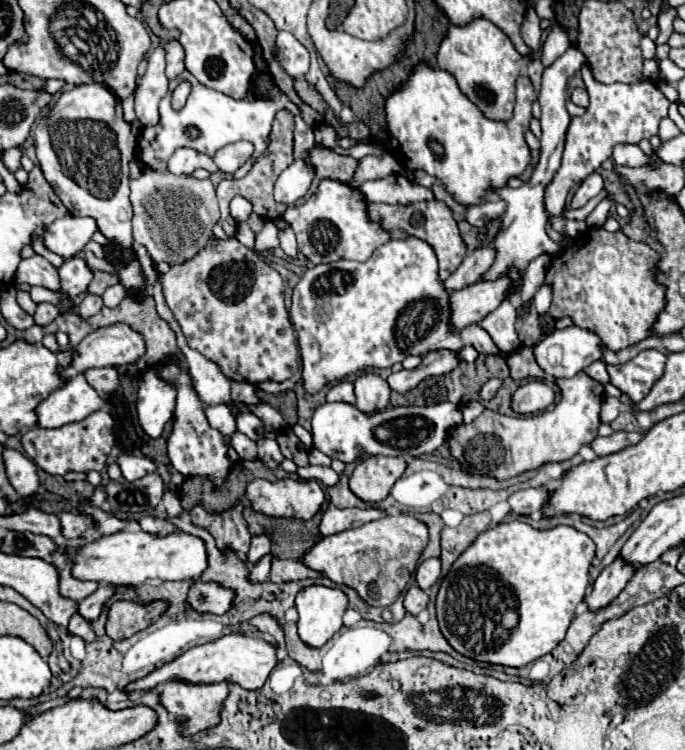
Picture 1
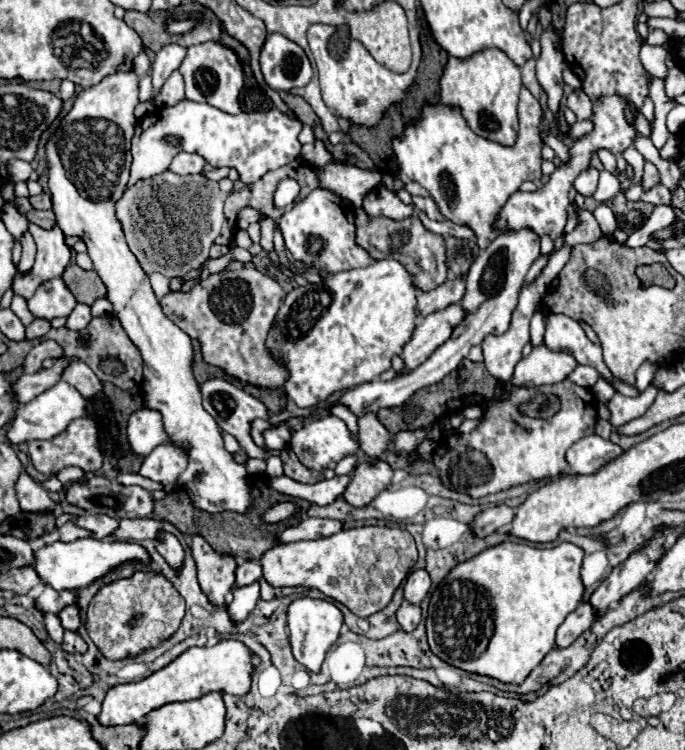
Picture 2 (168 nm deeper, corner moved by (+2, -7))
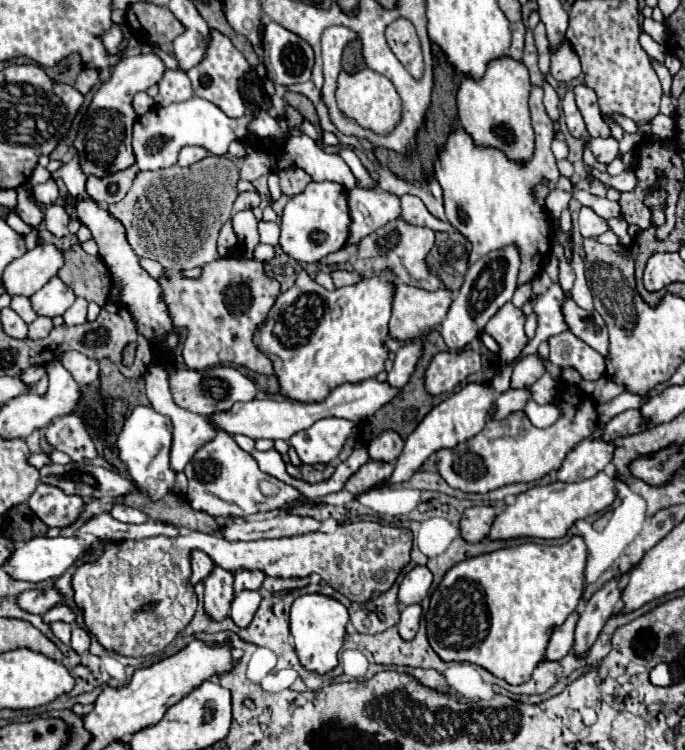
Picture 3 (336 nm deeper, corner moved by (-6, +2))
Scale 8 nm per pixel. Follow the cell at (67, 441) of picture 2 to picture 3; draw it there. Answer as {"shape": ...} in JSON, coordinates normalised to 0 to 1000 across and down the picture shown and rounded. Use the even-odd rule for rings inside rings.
{"shape":[[[111,551],[79,559],[76,567],[64,575],[64,580],[73,596],[102,607],[105,615],[137,612],[143,607],[123,559]]]}

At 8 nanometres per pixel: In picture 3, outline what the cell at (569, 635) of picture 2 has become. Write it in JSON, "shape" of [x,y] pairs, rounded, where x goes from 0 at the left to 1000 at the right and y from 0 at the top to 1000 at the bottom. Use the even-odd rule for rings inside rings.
{"shape":[[[838,815],[835,820],[829,820],[829,825],[823,828],[823,833],[812,836],[812,841],[803,849],[803,860],[800,860],[800,868],[797,868],[797,879],[818,881],[826,871],[835,868],[838,839],[841,839],[841,825],[844,823],[847,823],[847,817]]]}

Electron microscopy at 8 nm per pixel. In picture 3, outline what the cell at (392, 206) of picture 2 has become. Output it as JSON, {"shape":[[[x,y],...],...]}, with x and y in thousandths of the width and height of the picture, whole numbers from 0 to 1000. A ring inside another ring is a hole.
{"shape":[[[520,249],[508,255],[508,276],[514,289],[511,324],[523,324],[528,316],[584,289],[584,263],[555,252]]]}

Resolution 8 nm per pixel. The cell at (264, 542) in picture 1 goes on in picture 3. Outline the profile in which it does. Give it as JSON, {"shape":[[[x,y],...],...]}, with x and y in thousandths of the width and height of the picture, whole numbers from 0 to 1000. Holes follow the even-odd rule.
{"shape":[[[345,761],[345,775],[342,775],[342,785],[345,791],[356,788],[356,785],[377,785],[385,775],[385,764],[382,761]]]}

